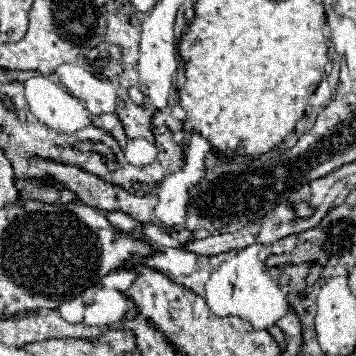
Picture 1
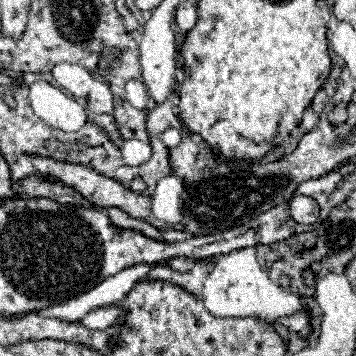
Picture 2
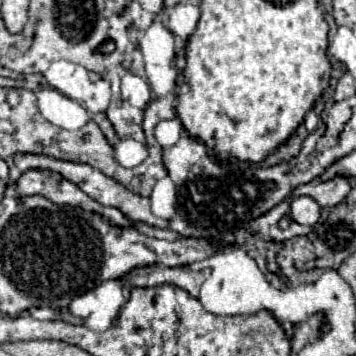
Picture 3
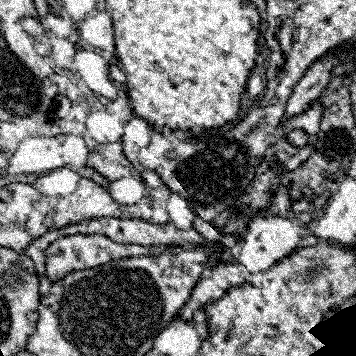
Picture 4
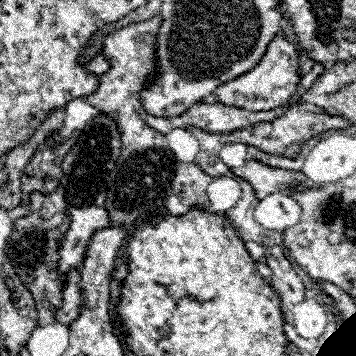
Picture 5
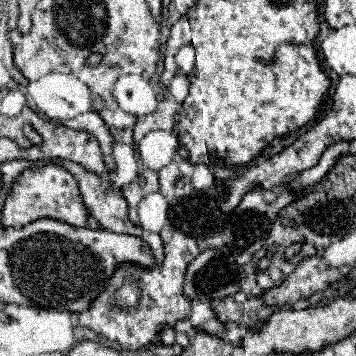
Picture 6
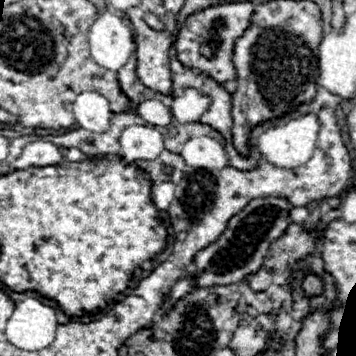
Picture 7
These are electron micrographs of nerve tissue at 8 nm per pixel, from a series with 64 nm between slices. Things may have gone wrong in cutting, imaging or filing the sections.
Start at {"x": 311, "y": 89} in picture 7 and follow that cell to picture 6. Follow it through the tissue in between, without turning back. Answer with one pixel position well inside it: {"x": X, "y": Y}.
{"x": 47, "y": 265}

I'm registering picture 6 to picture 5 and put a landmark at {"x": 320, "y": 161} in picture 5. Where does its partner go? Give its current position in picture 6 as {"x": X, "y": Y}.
{"x": 70, "y": 102}

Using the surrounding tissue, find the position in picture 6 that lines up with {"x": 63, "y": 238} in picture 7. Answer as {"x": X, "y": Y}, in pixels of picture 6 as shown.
{"x": 256, "y": 66}

